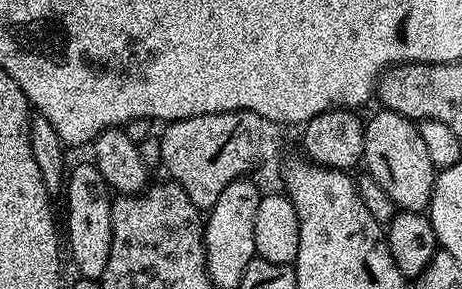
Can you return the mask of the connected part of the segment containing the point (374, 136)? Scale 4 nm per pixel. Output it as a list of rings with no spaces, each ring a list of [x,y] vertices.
[[[381,108],[372,118],[367,118],[364,127],[364,160],[368,165],[367,176],[372,177],[394,199],[397,210],[406,213],[423,213],[432,204],[432,192],[437,170],[430,163],[426,152],[426,142],[420,134],[417,122],[398,115],[394,111]]]

